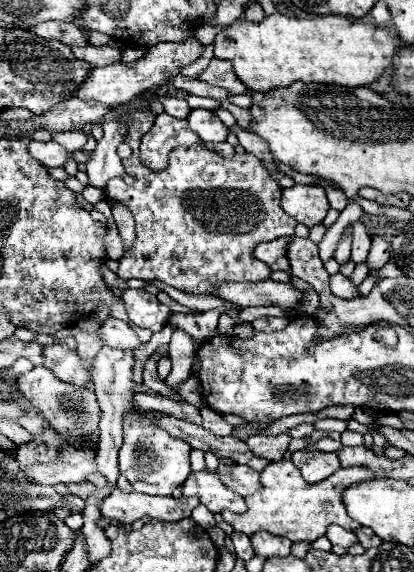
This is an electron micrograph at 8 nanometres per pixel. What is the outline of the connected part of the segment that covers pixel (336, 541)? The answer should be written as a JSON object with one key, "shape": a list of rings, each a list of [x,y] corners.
{"shape":[[[330,525],[328,531],[326,531],[326,537],[330,539],[332,545],[340,545],[344,549],[348,549],[350,545],[354,545],[358,541],[356,535],[354,535],[354,531],[348,531],[348,529],[340,527],[340,525]]]}

